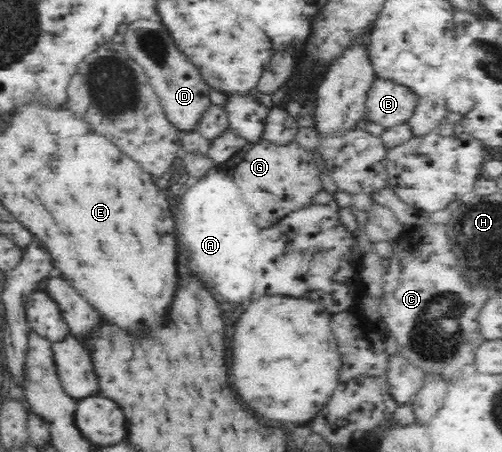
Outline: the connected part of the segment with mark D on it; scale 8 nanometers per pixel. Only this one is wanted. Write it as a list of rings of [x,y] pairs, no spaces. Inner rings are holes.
[[[156,19],[126,27],[121,37],[128,56],[144,67],[148,81],[152,87],[156,87],[156,95],[160,95],[160,103],[164,103],[168,119],[172,119],[172,123],[176,123],[176,127],[184,129],[186,133],[195,132],[196,123],[201,119],[200,111],[208,107],[212,102],[208,97],[214,95],[208,93],[208,85],[202,81],[196,67],[188,63],[188,59],[184,59],[184,55],[178,51],[169,31]]]

